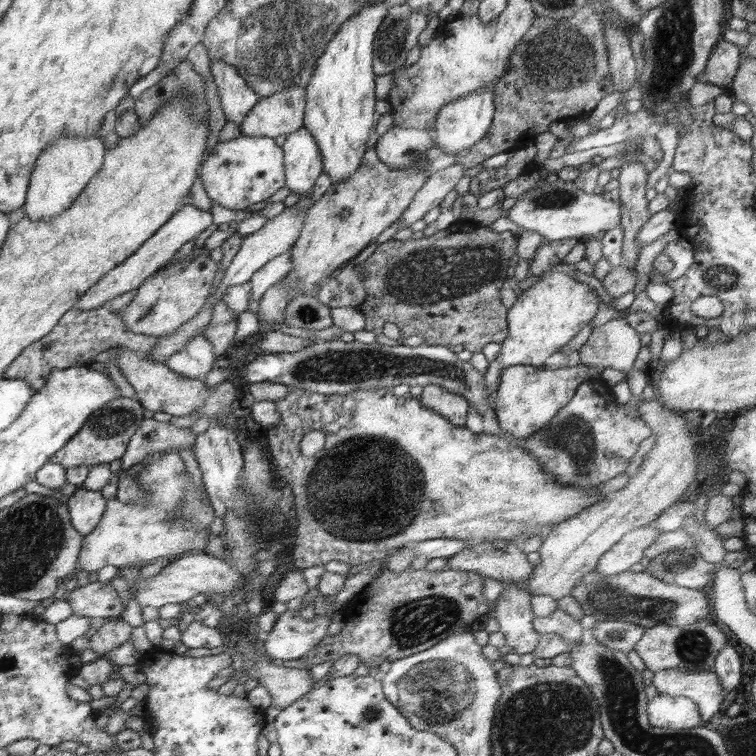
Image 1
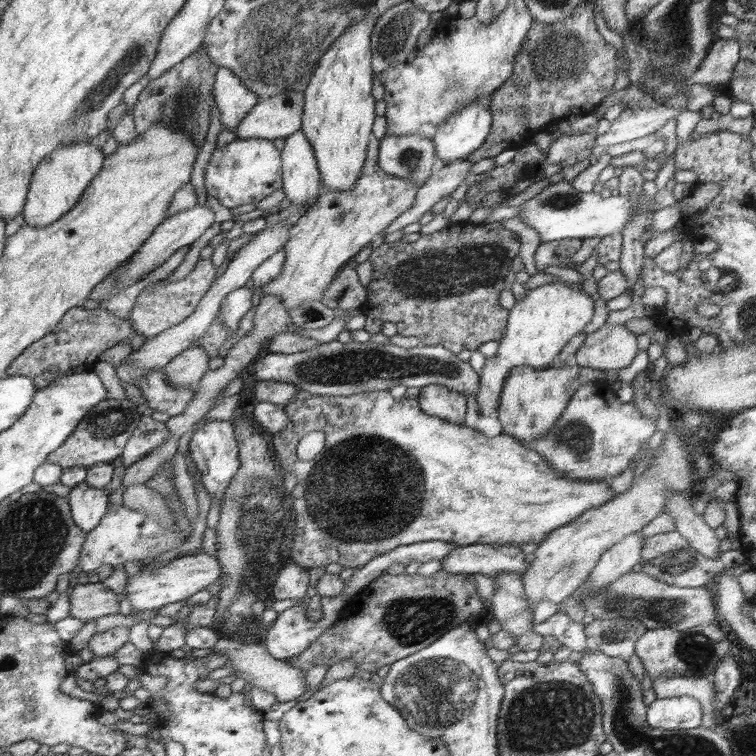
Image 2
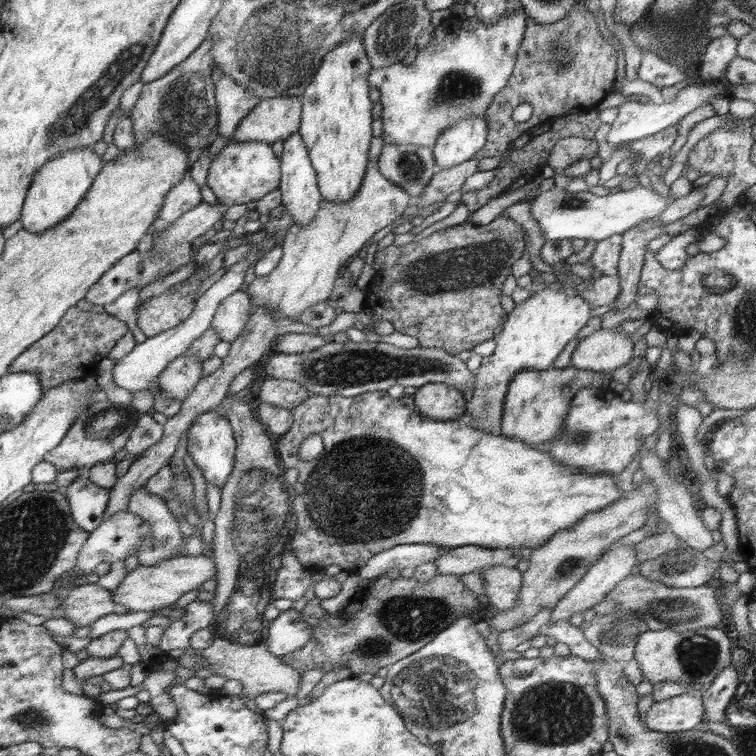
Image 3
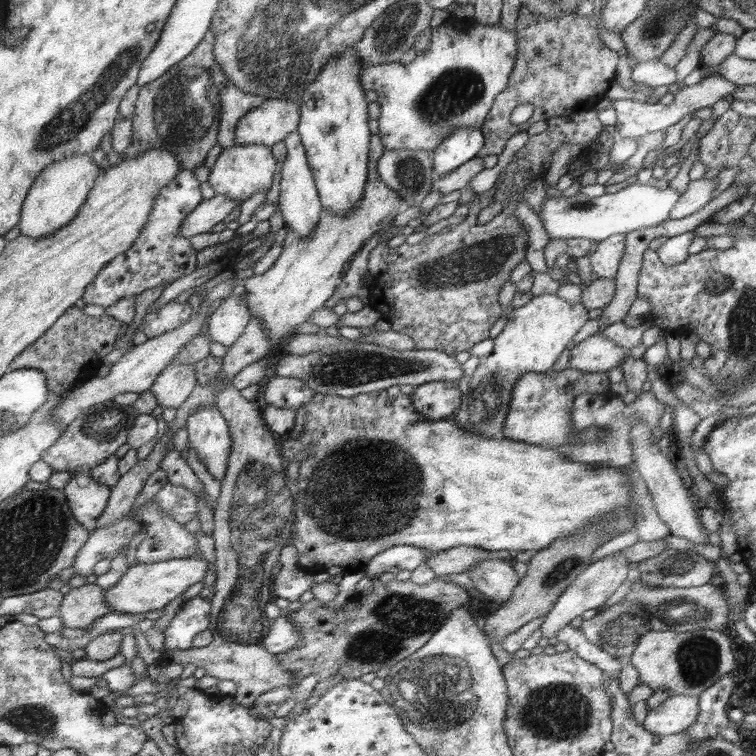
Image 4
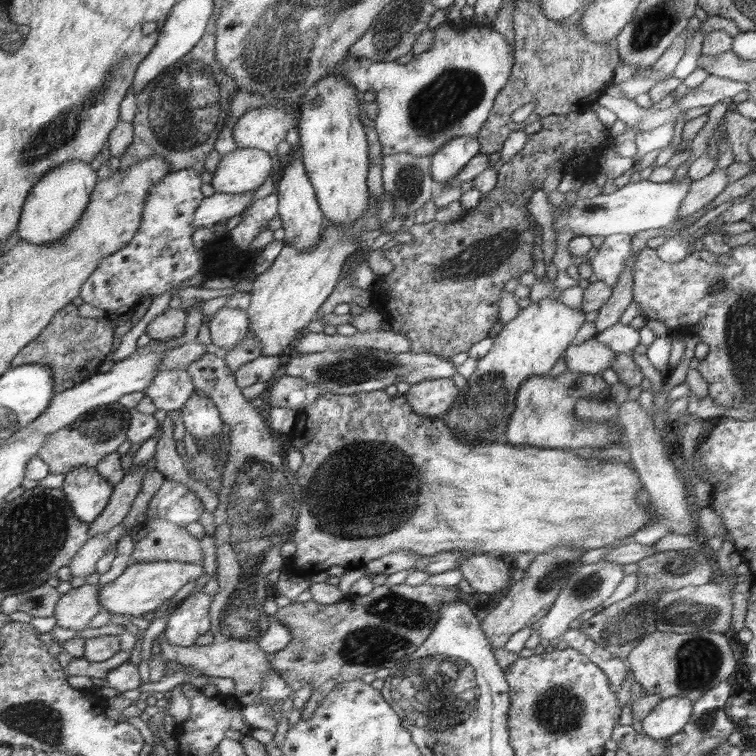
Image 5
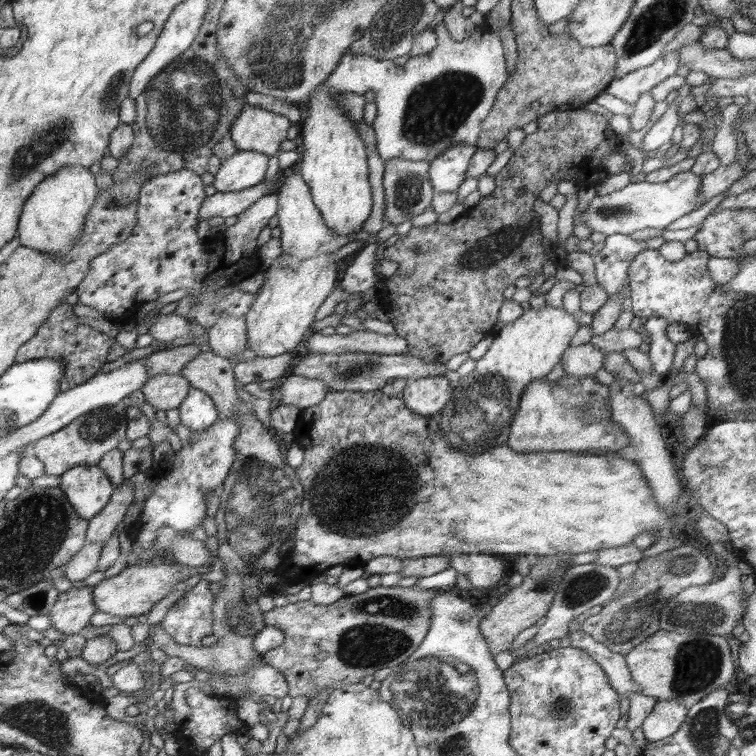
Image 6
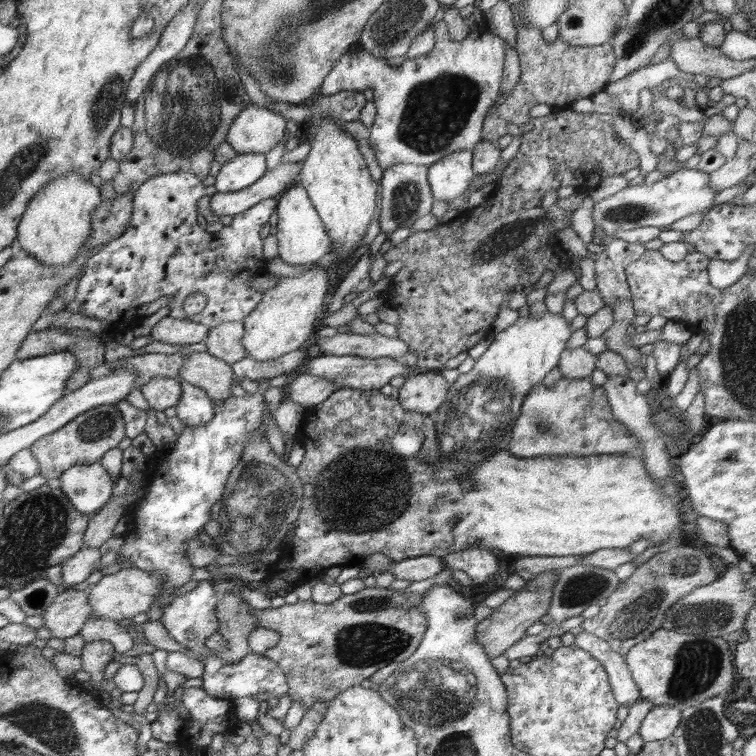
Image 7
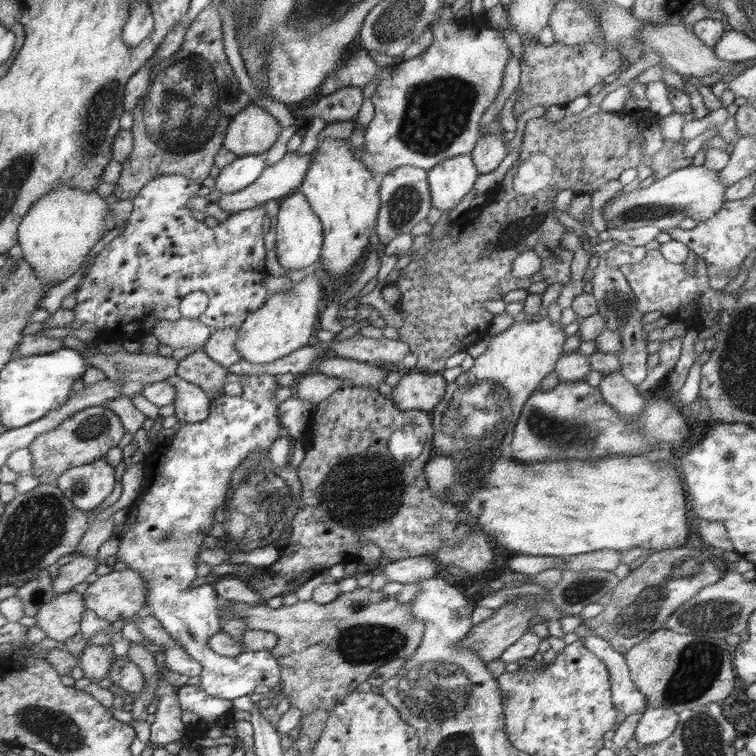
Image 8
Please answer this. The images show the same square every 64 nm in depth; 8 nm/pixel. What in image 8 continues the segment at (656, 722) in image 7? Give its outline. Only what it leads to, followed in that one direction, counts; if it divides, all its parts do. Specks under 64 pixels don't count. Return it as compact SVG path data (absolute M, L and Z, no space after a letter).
M666 707L646 708L634 732L634 739L640 746L662 743L670 738L679 724L679 713Z

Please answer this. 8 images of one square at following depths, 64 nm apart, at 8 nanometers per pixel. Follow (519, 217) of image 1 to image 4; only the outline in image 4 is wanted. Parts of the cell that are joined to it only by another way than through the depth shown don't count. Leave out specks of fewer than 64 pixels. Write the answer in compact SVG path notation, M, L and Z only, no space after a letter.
M650 183L630 184L627 188L614 188L602 196L589 197L586 194L577 193L574 196L558 194L548 197L538 216L546 228L548 236L553 239L588 238L602 242L614 235L627 235L632 230L649 226L656 226L671 218L671 212L680 195L676 190L668 186L666 190L659 190Z

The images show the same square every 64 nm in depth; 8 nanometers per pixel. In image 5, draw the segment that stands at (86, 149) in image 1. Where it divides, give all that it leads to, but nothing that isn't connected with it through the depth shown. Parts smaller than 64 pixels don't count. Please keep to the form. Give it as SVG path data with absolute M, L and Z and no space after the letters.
M86 162L60 164L54 171L45 175L27 196L19 220L20 238L35 245L46 245L64 239L64 235L68 235L74 230L76 223L80 222L94 187L96 172L91 164Z

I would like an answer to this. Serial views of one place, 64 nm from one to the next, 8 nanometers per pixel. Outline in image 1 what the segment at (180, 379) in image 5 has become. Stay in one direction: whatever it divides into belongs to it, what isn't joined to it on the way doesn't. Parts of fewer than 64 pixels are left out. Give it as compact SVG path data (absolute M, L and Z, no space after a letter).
M204 331L196 333L186 341L176 354L166 359L166 364L177 373L192 379L204 379L205 374L214 369L214 345L208 341Z

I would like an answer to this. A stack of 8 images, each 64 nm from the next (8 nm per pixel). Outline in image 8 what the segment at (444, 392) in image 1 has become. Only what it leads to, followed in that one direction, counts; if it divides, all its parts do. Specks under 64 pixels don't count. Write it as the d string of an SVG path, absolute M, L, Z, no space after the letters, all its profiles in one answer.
M403 370L399 383L392 388L391 399L400 409L431 411L443 399L444 390L446 380L441 372Z

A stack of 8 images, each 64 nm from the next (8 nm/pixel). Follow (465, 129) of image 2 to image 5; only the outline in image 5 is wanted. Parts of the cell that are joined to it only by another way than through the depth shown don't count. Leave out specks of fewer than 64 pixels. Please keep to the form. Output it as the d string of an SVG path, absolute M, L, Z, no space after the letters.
M458 136L440 147L431 156L431 177L435 178L438 187L450 184L465 167L482 151L478 136Z

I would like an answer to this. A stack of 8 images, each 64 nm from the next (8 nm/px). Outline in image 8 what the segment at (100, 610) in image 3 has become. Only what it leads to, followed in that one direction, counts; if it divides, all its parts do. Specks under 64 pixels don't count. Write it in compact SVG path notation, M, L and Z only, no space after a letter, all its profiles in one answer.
M70 591L42 604L34 614L36 626L46 634L46 638L64 642L80 630L82 614L87 610L82 594Z

